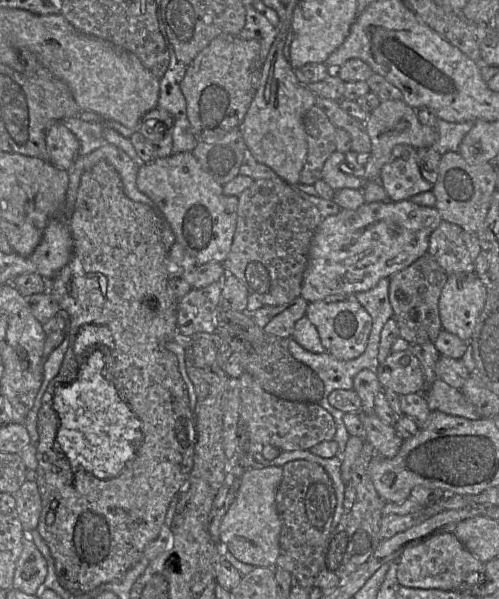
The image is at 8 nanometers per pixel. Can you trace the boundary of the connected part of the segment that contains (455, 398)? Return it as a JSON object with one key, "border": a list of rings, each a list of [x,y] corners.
{"border":[[[436,379],[423,392],[428,406],[432,411],[463,417],[470,420],[480,419],[480,414],[465,398],[461,389],[449,386],[441,379]]]}

